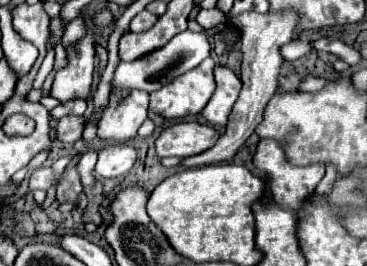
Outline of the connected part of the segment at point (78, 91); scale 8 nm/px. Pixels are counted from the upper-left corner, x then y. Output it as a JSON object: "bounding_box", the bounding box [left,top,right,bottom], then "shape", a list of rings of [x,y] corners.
{"bounding_box":[51,31,95,101],"shape":[[[93,31],[85,35],[83,41],[77,45],[69,47],[69,65],[61,69],[55,75],[53,87],[51,87],[51,97],[57,101],[71,101],[71,99],[87,99],[91,93],[91,79],[93,79],[93,49],[95,37]]]}

